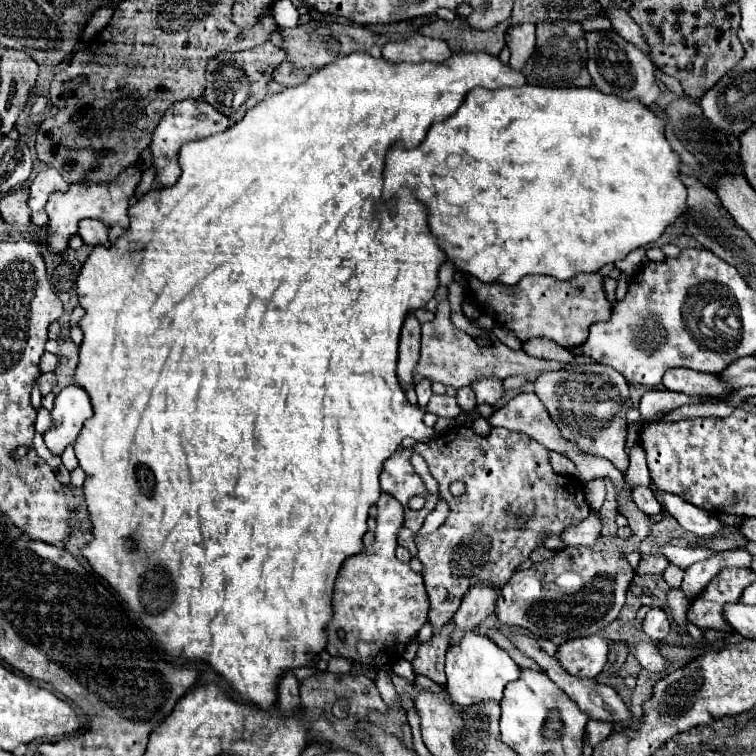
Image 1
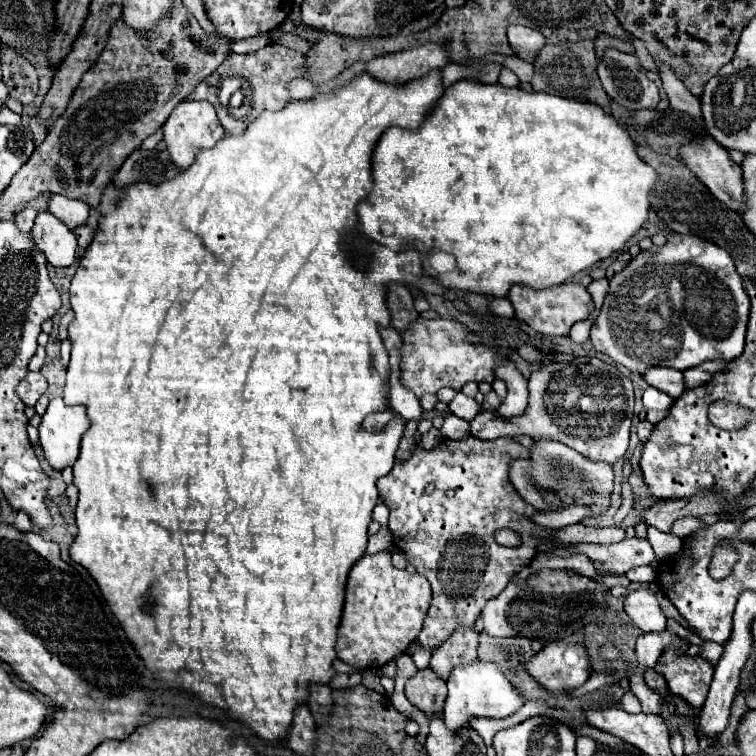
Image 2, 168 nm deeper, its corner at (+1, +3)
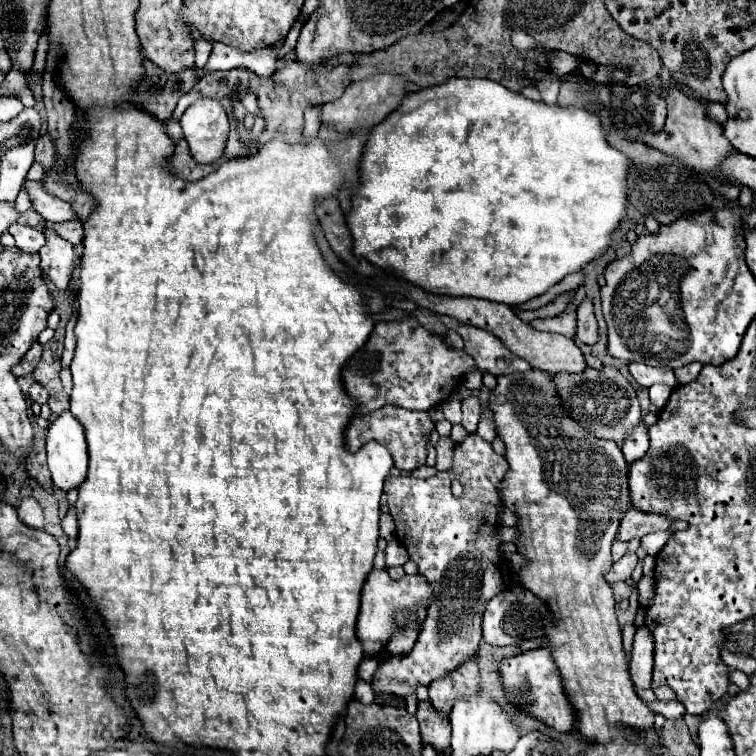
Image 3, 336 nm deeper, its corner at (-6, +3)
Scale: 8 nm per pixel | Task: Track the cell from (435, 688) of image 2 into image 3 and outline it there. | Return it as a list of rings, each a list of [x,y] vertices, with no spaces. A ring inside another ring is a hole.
[[[430,700],[418,702],[416,718],[420,722],[422,744],[432,744],[438,752],[450,746],[450,720],[446,714],[436,710]]]

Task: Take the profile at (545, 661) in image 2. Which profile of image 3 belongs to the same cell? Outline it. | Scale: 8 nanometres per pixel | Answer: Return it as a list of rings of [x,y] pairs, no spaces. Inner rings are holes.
[[[536,648],[536,650],[520,652],[512,658],[502,660],[500,674],[502,674],[502,682],[504,682],[504,690],[506,690],[508,698],[516,706],[520,706],[520,710],[536,716],[538,720],[546,722],[548,726],[552,726],[558,732],[568,732],[574,728],[576,710],[572,708],[572,704],[566,696],[564,682],[558,672],[558,666],[552,658],[550,648]]]

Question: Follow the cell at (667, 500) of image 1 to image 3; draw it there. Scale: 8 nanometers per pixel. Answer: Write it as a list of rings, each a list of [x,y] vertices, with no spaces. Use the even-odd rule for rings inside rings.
[[[658,530],[654,534],[646,534],[642,538],[642,546],[646,548],[646,552],[650,556],[658,556],[658,552],[664,548],[664,544],[668,542],[670,536],[672,536],[672,530]]]

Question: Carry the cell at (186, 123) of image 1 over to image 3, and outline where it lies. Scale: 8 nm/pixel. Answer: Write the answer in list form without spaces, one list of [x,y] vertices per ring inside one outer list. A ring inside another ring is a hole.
[[[200,100],[188,106],[180,126],[190,154],[198,164],[212,164],[224,156],[228,116],[216,100]]]

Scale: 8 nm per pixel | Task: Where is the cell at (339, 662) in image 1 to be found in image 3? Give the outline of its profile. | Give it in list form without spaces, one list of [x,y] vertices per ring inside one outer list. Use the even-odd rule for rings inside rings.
[[[358,680],[358,682],[356,682],[356,688],[354,688],[354,696],[356,696],[362,704],[370,704],[370,702],[374,700],[374,690],[372,690],[372,686],[370,686],[368,682]]]

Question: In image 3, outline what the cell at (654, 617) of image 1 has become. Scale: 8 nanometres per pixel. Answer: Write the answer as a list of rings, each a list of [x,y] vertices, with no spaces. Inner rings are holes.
[[[644,576],[638,582],[638,594],[640,594],[640,608],[646,610],[650,606],[652,596],[654,596],[654,578],[652,576]]]

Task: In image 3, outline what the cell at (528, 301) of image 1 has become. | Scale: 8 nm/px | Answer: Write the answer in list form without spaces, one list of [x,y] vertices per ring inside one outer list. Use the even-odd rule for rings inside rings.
[[[584,298],[578,306],[578,340],[584,344],[594,344],[598,340],[598,324],[590,298]]]

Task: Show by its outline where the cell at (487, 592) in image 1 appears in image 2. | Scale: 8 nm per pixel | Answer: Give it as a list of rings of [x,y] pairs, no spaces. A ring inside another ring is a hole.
[[[457,628],[457,632],[433,652],[431,656],[431,670],[447,680],[455,666],[471,664],[477,660],[477,642],[479,632],[475,628]]]

